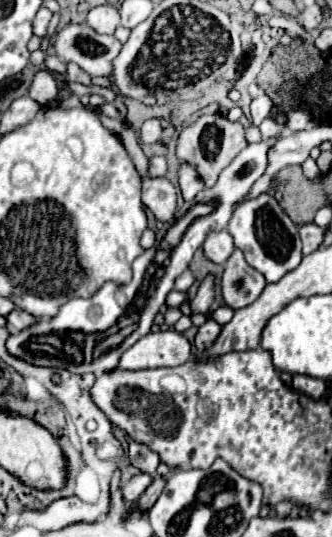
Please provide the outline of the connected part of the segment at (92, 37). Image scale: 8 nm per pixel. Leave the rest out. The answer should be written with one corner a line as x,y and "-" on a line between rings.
71,22
55,34
55,50
63,62
73,62
91,76
111,76
111,60
119,54
121,42
97,34
85,22

